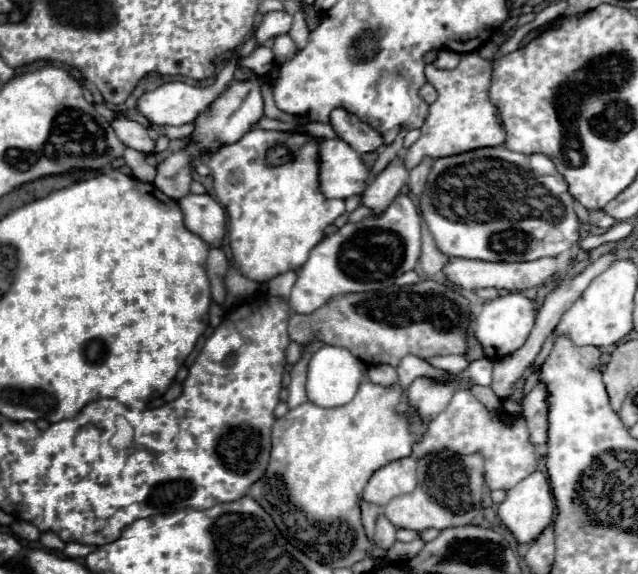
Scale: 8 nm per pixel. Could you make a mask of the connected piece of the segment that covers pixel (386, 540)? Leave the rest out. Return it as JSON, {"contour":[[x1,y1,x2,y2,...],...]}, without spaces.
{"contour":[[384,515,378,517,374,543,380,545,380,547,384,547,384,549,390,549,390,547,396,543,396,527,394,527,394,525,384,517]]}

